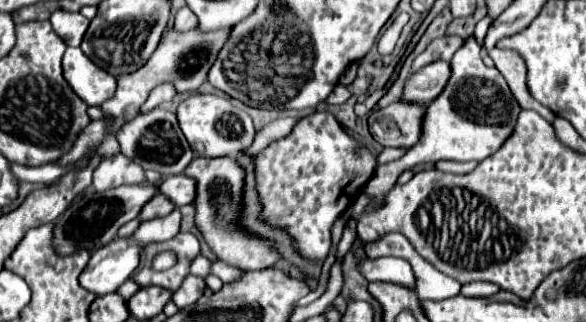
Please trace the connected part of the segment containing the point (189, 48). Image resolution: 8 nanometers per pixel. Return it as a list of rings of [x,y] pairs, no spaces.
[[[174,27],[166,29],[162,39],[160,39],[160,45],[156,47],[156,51],[148,59],[148,63],[144,67],[140,67],[138,71],[134,71],[134,73],[120,75],[116,95],[102,105],[104,113],[108,113],[110,117],[116,119],[110,125],[110,129],[116,131],[120,125],[124,125],[132,117],[136,117],[140,105],[148,99],[148,93],[160,83],[172,83],[176,93],[194,93],[194,91],[198,91],[198,87],[206,81],[206,75],[208,75],[212,63],[216,61],[220,49],[228,41],[230,31],[232,31],[232,27],[224,27],[220,31],[200,31],[200,27],[194,27],[190,31],[176,31]]]

